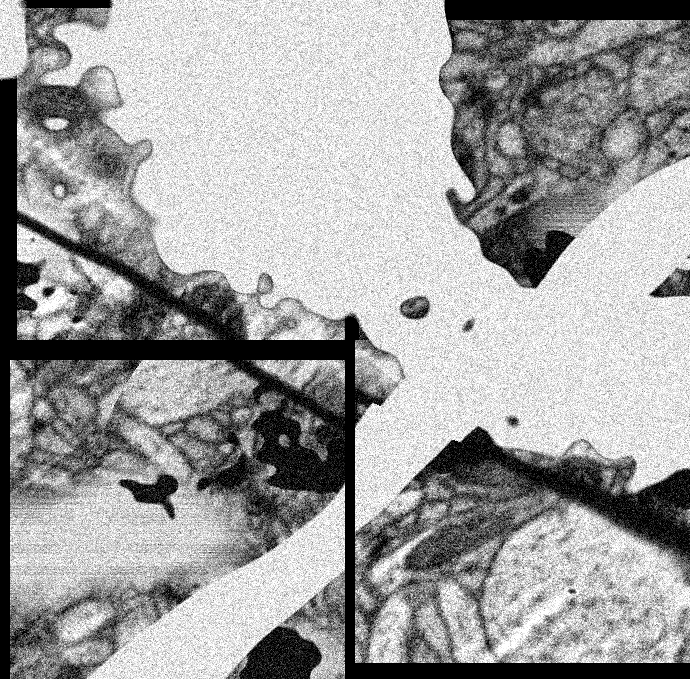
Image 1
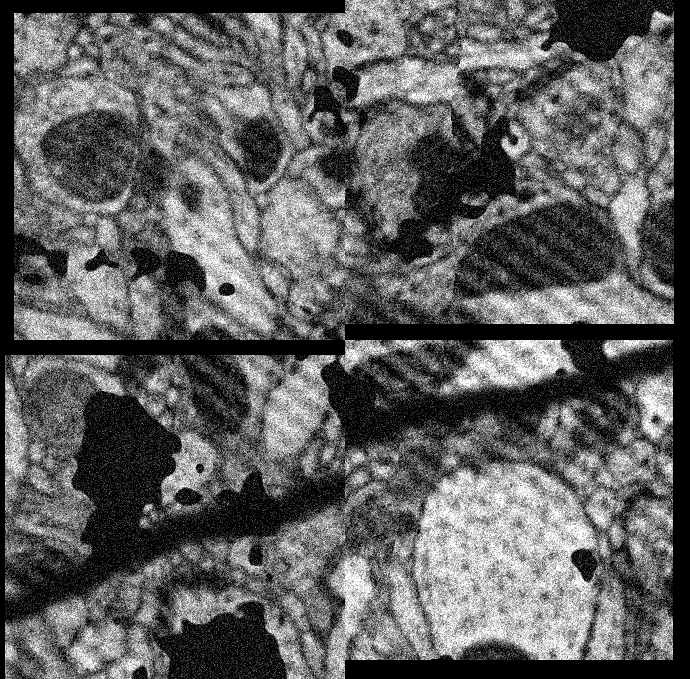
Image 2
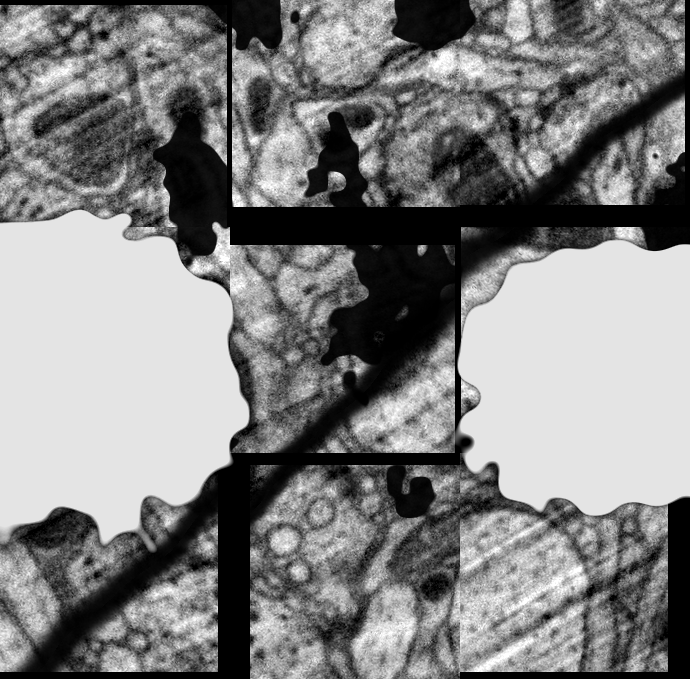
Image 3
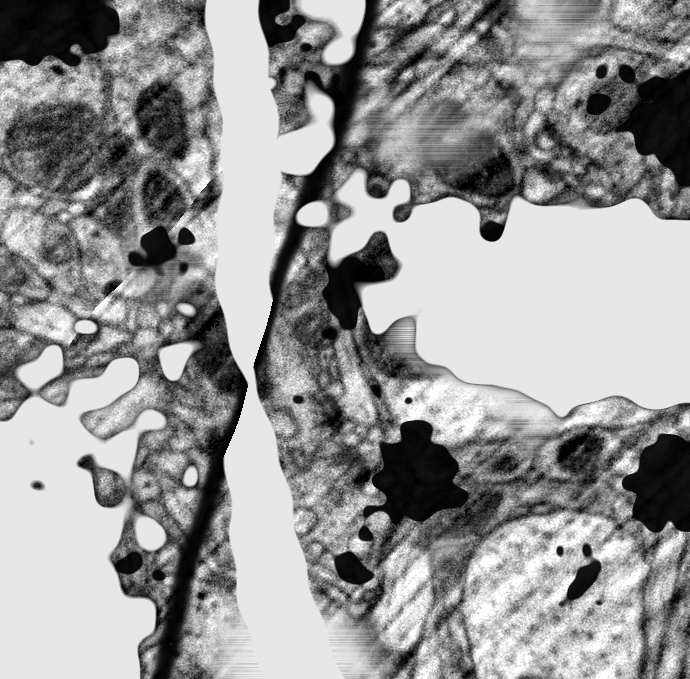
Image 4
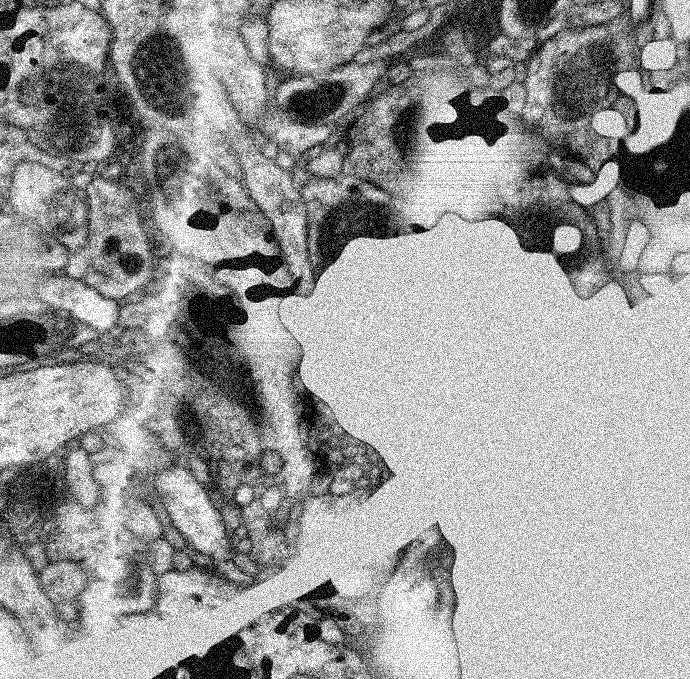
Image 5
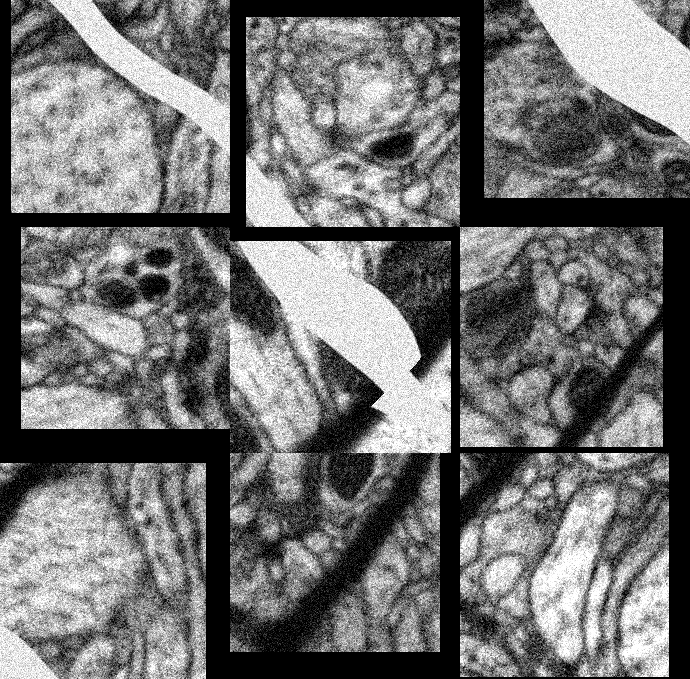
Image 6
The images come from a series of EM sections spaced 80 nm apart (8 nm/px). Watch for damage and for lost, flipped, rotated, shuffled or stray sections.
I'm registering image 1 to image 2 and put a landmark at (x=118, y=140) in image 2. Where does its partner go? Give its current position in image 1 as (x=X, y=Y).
(x=76, y=115)

